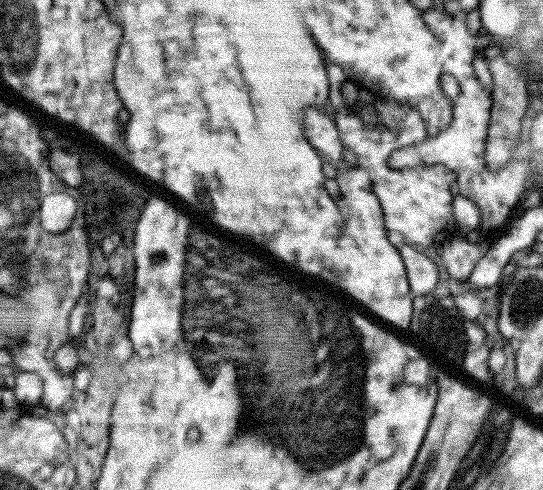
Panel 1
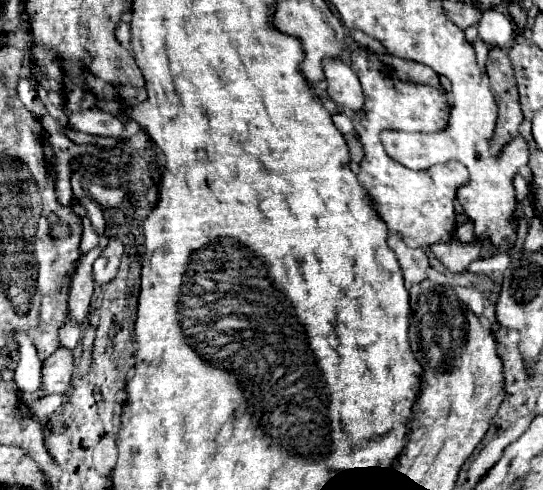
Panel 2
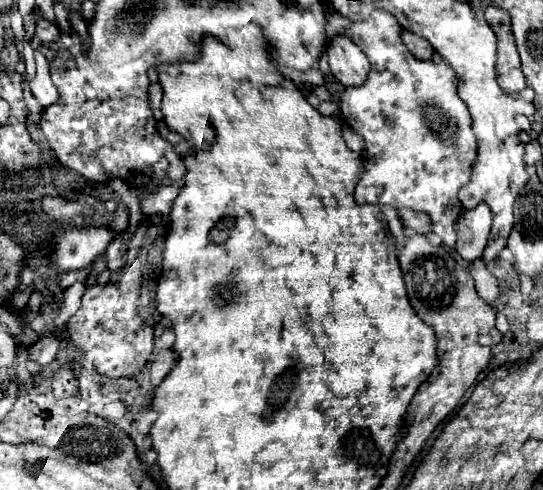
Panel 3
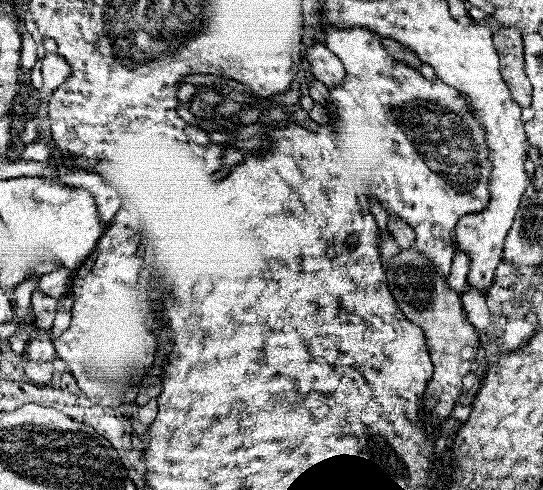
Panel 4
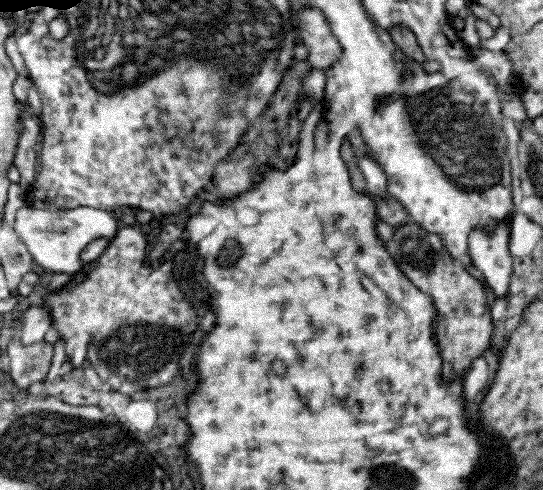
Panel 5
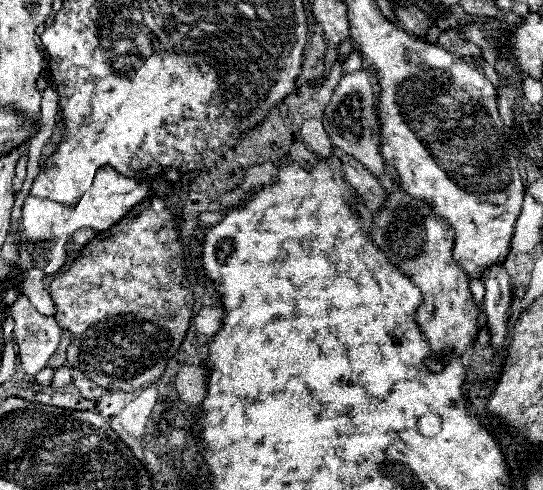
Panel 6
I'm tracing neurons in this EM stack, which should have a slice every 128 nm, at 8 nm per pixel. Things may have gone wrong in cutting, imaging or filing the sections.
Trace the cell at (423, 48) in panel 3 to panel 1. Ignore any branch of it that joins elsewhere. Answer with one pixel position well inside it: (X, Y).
(437, 111)

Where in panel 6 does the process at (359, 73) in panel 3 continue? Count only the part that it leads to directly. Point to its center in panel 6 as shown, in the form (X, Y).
(330, 12)

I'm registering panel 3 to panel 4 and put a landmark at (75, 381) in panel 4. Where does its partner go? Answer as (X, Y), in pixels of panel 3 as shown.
(70, 400)

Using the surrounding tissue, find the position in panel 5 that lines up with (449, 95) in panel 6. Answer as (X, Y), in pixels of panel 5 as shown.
(461, 98)

